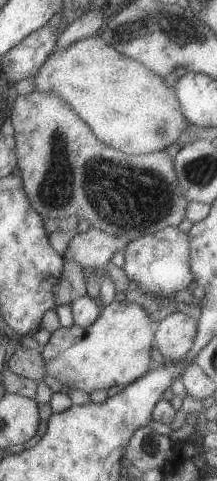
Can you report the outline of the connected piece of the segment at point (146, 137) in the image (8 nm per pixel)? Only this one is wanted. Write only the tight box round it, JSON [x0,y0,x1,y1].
[33,33,190,155]

